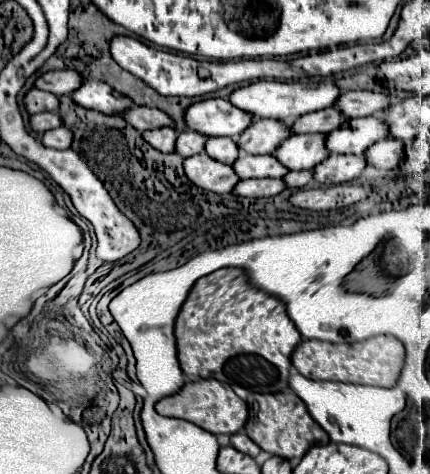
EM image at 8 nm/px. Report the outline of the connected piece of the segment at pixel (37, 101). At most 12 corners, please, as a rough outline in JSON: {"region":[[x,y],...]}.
{"region":[[31,89],[23,97],[29,115],[57,111],[53,93]]}

